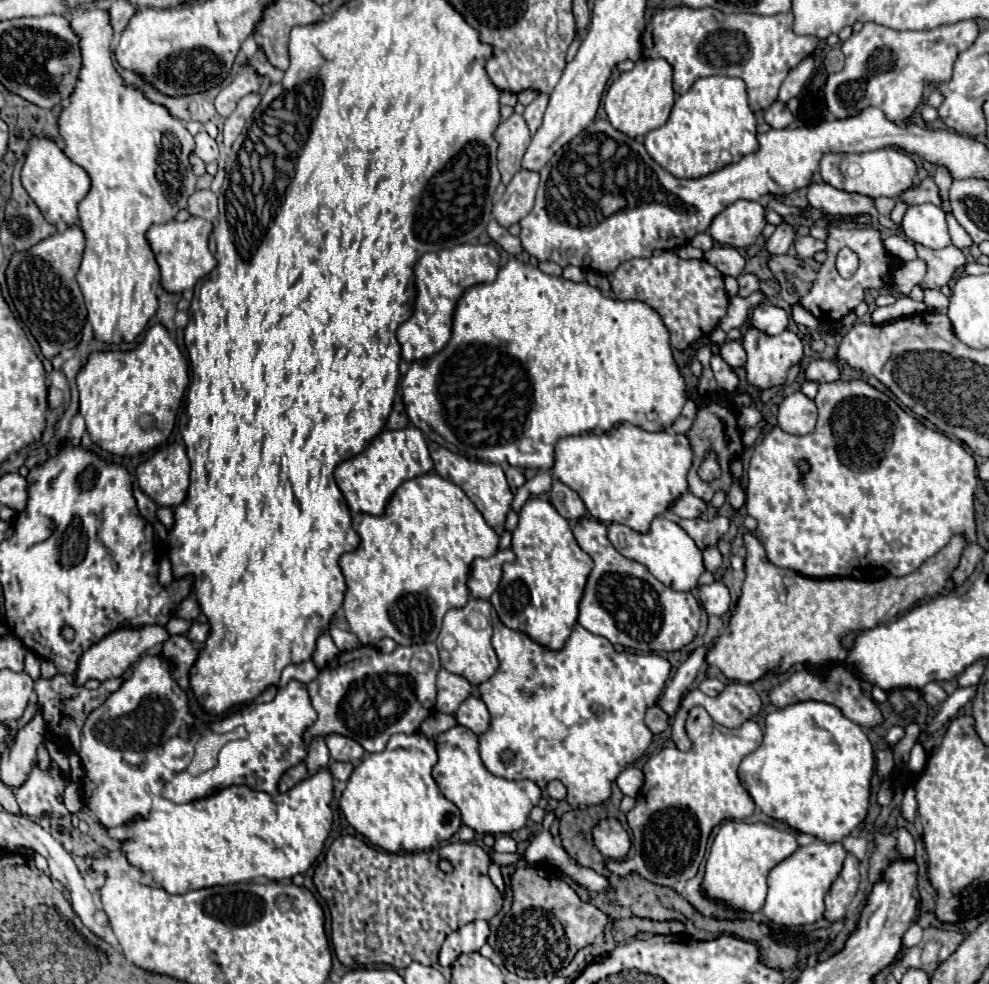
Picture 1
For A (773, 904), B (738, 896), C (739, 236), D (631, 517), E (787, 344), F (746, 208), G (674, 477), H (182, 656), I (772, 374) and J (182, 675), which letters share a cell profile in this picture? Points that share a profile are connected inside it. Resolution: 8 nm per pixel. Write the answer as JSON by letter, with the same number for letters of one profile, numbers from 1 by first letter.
{"A":1,"B":2,"C":3,"D":4,"E":5,"F":3,"G":4,"H":6,"I":5,"J":6}

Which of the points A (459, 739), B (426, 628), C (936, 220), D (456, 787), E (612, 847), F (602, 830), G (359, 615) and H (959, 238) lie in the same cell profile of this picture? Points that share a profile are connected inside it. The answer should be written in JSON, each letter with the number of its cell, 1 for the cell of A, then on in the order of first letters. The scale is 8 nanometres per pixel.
{"A":1,"B":2,"C":3,"D":1,"E":4,"F":4,"G":2,"H":5}

